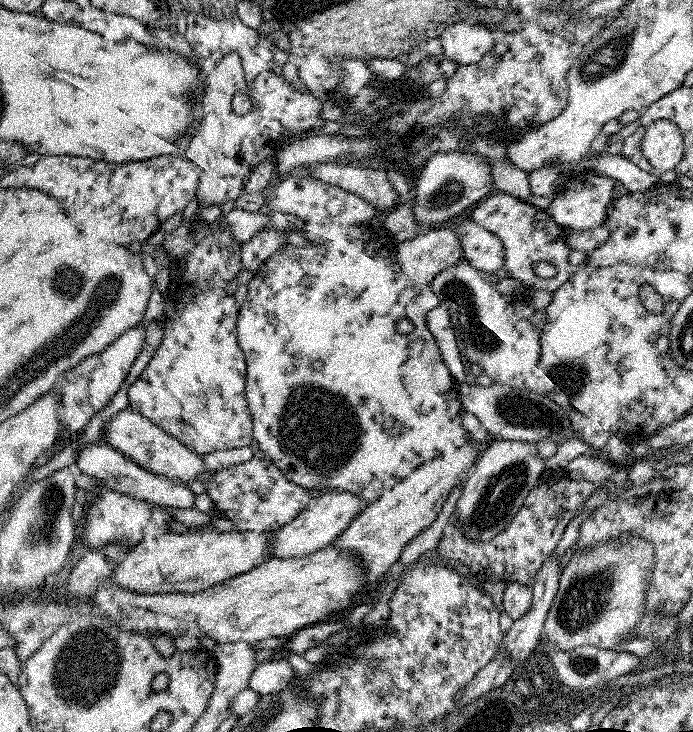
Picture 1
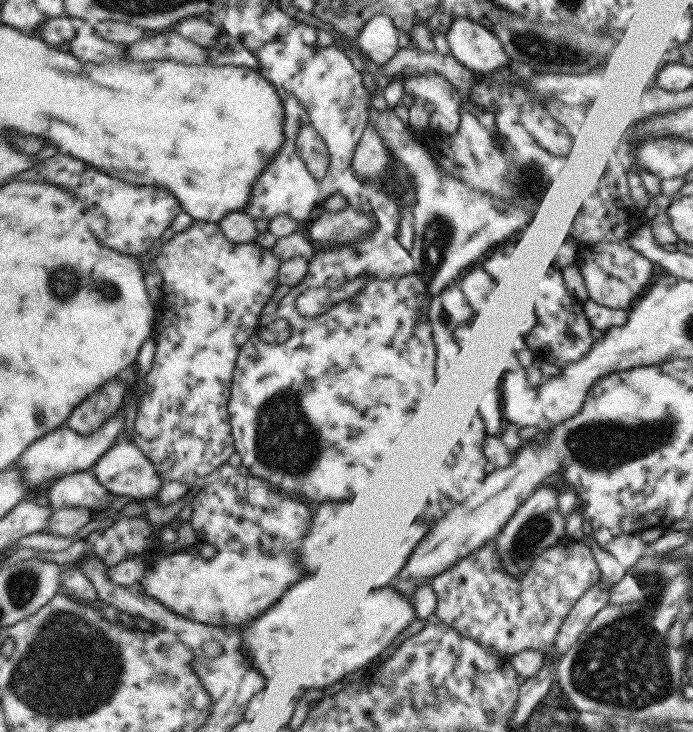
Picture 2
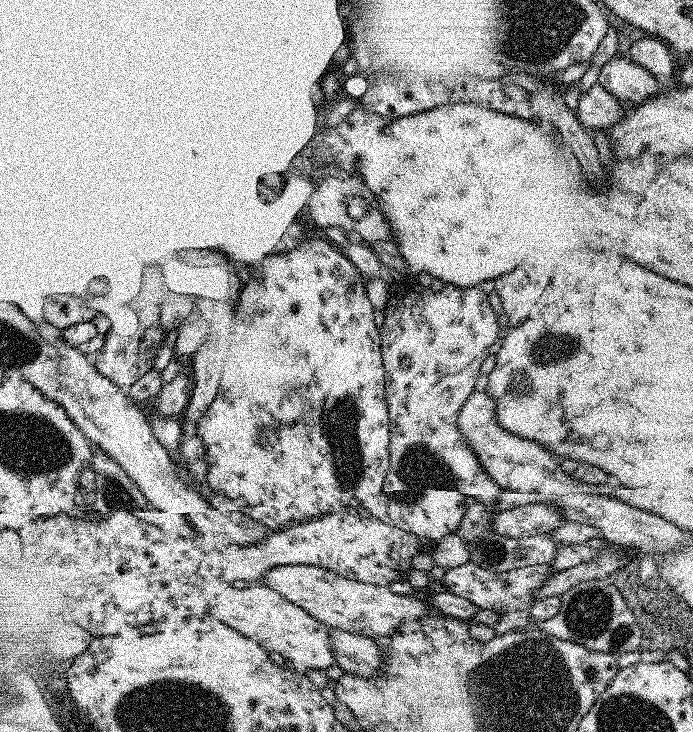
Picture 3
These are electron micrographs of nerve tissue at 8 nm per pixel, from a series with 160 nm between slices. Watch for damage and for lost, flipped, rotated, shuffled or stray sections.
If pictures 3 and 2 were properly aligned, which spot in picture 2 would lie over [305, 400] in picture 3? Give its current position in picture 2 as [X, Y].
[336, 373]

